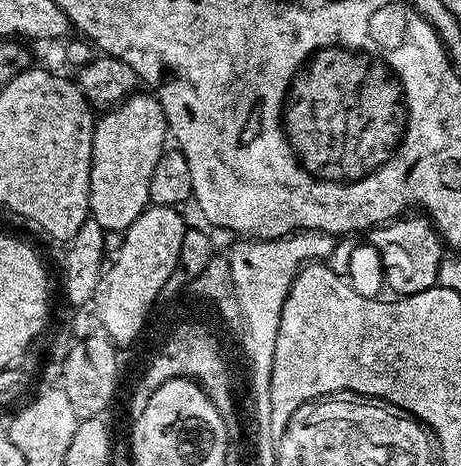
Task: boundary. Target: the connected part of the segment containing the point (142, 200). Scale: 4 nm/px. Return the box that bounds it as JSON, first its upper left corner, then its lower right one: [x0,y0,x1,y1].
[90,93,168,233]

